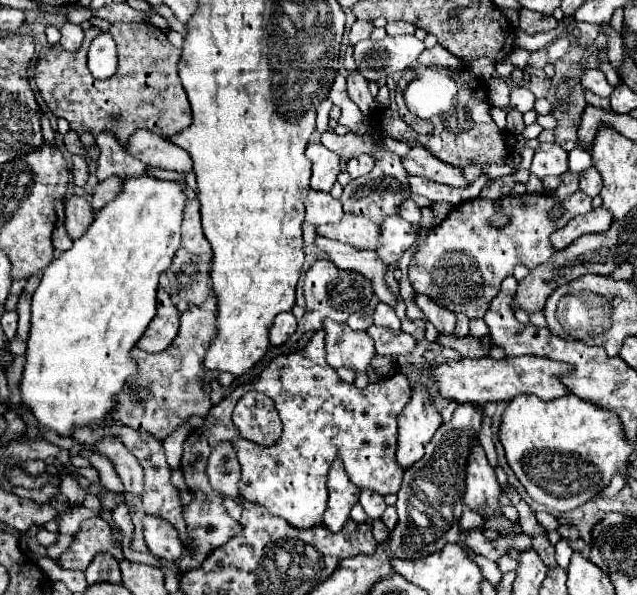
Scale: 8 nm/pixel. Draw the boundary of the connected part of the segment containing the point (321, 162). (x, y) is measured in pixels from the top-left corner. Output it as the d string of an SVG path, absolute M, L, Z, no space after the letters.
M321 143L319 145L309 145L305 155L313 163L313 175L311 175L311 189L329 193L333 183L337 181L339 175L339 157L325 149Z

